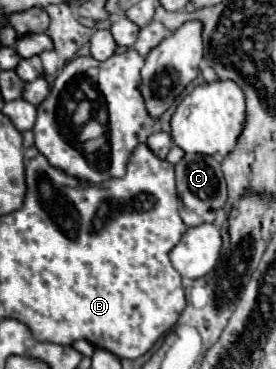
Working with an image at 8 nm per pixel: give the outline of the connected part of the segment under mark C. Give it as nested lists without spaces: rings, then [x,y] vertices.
[[[184,154],[176,164],[176,186],[182,204],[204,222],[214,222],[216,212],[226,204],[226,180],[212,156]]]

